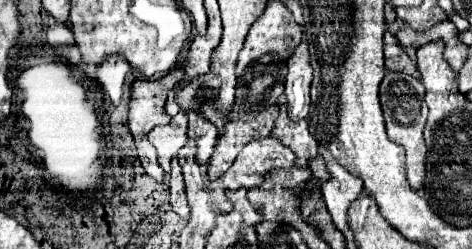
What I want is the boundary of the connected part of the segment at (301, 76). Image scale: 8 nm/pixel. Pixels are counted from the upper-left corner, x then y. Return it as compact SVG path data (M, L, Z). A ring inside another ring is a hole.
M300 44L294 52L294 56L288 60L288 76L286 76L286 86L288 88L302 88L304 94L308 94L312 82L312 66L308 60L308 46Z

